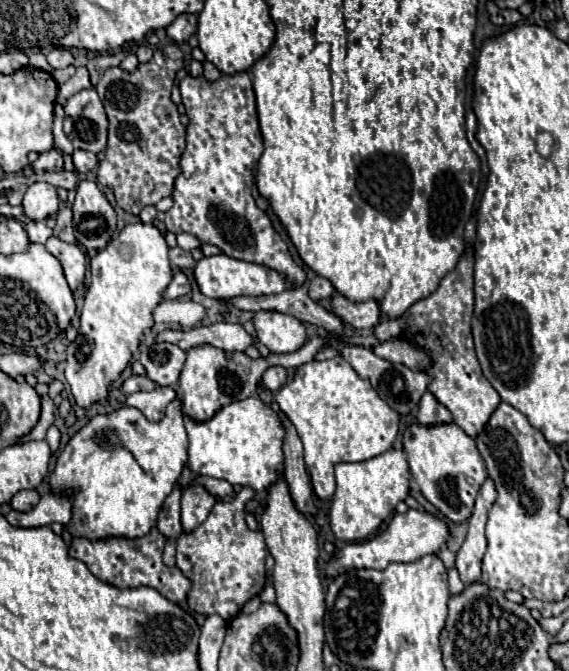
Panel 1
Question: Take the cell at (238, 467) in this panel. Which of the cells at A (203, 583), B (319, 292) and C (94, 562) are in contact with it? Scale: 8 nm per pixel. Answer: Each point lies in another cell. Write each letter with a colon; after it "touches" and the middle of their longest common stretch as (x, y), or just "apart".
A: touches (250, 488)
B: apart
C: apart

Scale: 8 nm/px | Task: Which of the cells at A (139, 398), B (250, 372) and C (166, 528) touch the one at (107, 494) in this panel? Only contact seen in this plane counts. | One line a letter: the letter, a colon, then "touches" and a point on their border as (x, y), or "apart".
A: touches (148, 418)
B: touches (181, 404)
C: touches (162, 504)

